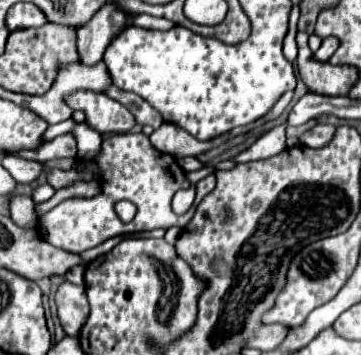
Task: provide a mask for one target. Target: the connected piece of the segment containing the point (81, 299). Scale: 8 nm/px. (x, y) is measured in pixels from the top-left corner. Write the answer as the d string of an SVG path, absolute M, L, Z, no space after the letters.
M62 282L56 292L56 306L58 306L58 318L68 336L78 336L82 324L88 316L88 300L84 286Z

